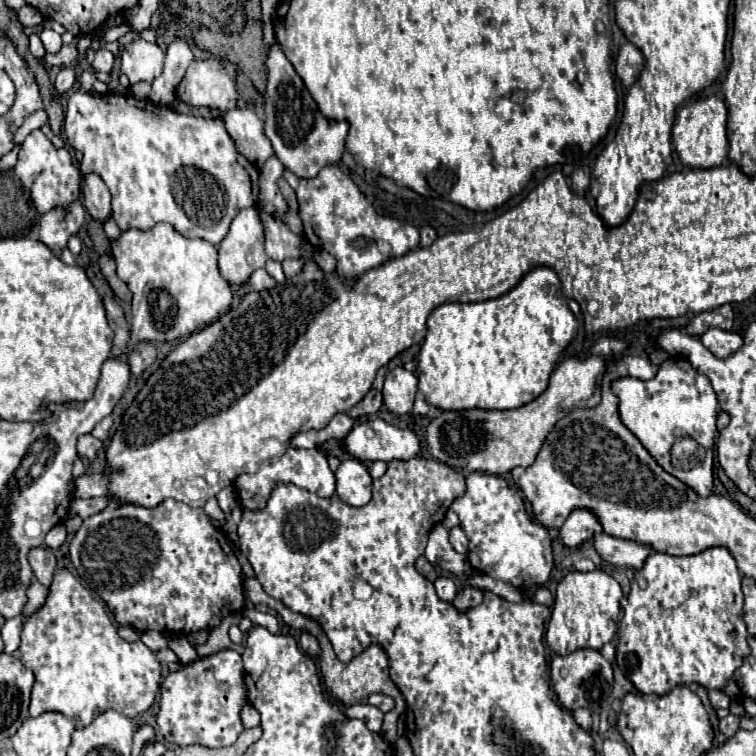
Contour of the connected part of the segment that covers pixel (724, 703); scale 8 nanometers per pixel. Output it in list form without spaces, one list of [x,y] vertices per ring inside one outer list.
[[[710,689],[708,695],[710,695],[710,703],[712,703],[714,709],[720,709],[720,707],[722,707],[722,709],[728,709],[728,705],[730,705],[730,697],[728,697],[724,691]]]

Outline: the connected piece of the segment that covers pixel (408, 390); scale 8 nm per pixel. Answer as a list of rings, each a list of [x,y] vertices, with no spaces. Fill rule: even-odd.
[[[396,367],[386,375],[384,381],[384,405],[394,415],[408,415],[414,407],[418,379],[414,373],[406,371],[404,367]]]

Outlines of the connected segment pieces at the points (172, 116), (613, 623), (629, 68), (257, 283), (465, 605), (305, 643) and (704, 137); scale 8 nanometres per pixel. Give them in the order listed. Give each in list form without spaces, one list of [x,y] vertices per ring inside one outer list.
[[[78,89],[70,95],[66,105],[64,133],[68,143],[84,155],[80,163],[82,175],[98,175],[110,189],[112,217],[120,231],[132,227],[148,231],[156,223],[170,223],[184,237],[200,237],[218,245],[226,237],[236,213],[256,205],[260,173],[238,153],[222,117],[196,117],[178,113],[170,107],[158,107],[148,99],[136,99],[134,95],[90,95],[84,89]]]
[[[602,569],[588,573],[570,571],[556,589],[556,601],[552,605],[552,617],[546,627],[546,643],[558,655],[570,655],[576,649],[602,649],[618,627],[620,621],[620,599],[622,589],[616,579],[612,579]]]
[[[624,43],[616,59],[616,75],[622,79],[622,83],[632,85],[638,79],[642,67],[644,67],[642,51],[632,43]]]
[[[256,269],[248,281],[252,285],[254,291],[262,291],[262,289],[272,289],[276,285],[276,281],[266,273],[266,269]]]
[[[464,587],[464,589],[456,595],[456,599],[452,601],[452,605],[454,605],[460,613],[466,613],[468,609],[480,605],[480,603],[482,603],[482,597],[484,597],[484,593],[482,593],[480,589],[476,589],[476,587]]]
[[[302,633],[302,637],[300,637],[300,647],[310,655],[310,657],[318,657],[320,655],[320,645],[318,645],[318,639],[314,637],[314,635],[310,635],[310,633]]]
[[[718,97],[694,99],[680,107],[674,119],[672,141],[678,157],[684,165],[692,169],[712,169],[720,167],[728,159],[728,139],[726,139],[726,105]]]

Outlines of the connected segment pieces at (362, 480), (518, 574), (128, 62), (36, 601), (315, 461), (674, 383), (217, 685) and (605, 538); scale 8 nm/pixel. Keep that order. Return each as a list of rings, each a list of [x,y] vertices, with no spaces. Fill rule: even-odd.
[[[346,459],[336,471],[336,495],[352,505],[362,507],[372,497],[372,479],[358,459]]]
[[[472,471],[466,477],[466,493],[454,499],[452,511],[460,517],[460,527],[470,541],[468,561],[476,571],[504,581],[522,593],[542,587],[550,579],[554,557],[548,529],[526,513],[522,495],[502,475]]]
[[[136,39],[128,45],[120,45],[118,41],[114,41],[106,43],[104,47],[122,57],[122,73],[130,79],[130,83],[154,81],[162,73],[164,51],[158,45]]]
[[[36,579],[30,583],[30,587],[26,589],[26,597],[28,597],[28,603],[24,607],[24,617],[30,617],[44,601],[46,601],[46,595],[48,595],[48,587],[38,583]]]
[[[288,449],[276,463],[260,467],[256,473],[244,473],[234,481],[234,487],[238,491],[240,503],[248,511],[260,511],[266,507],[270,493],[280,483],[294,483],[296,487],[302,487],[310,493],[316,493],[320,497],[332,497],[334,495],[334,473],[328,467],[328,459],[320,449]]]
[[[668,359],[660,365],[658,373],[650,381],[640,379],[618,379],[612,385],[616,397],[620,399],[620,419],[622,423],[640,439],[640,443],[650,451],[658,465],[670,475],[678,477],[682,483],[692,487],[698,495],[706,497],[712,491],[712,449],[716,439],[716,421],[720,403],[710,387],[710,379],[698,373],[686,359]],[[680,437],[692,437],[696,443],[704,445],[708,451],[702,467],[692,471],[676,469],[670,461],[670,449]]]
[[[218,651],[200,657],[178,671],[172,671],[160,687],[160,709],[156,715],[156,731],[168,745],[186,747],[228,747],[244,731],[240,711],[246,705],[246,683],[242,655],[236,651]]]
[[[606,533],[594,535],[594,547],[604,561],[612,565],[620,565],[620,567],[632,567],[632,569],[640,569],[646,557],[652,553],[652,549],[646,545],[640,545],[636,541],[618,539]]]

